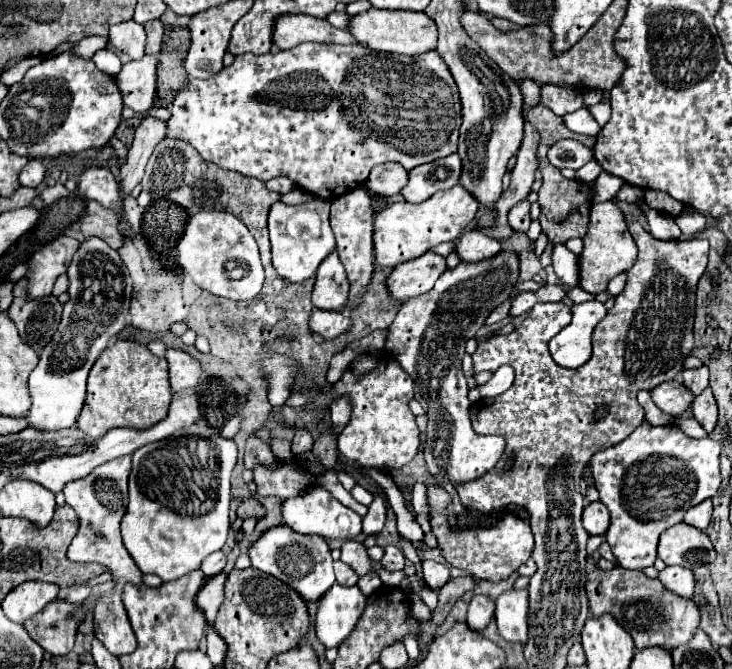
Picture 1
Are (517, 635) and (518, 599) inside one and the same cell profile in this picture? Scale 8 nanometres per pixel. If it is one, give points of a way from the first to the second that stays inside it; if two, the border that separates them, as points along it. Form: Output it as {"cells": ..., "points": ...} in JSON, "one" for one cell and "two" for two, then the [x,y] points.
{"cells":"one","points":[[519,618]]}

